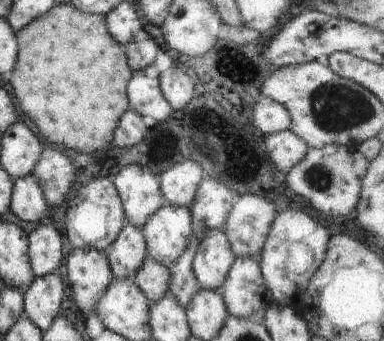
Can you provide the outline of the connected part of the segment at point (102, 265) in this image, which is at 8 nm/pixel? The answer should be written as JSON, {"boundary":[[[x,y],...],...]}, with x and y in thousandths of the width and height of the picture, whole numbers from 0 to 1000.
{"boundary":[[[190,727],[169,751],[188,877],[216,933],[247,924],[253,891],[297,818],[273,739],[216,727]]]}

